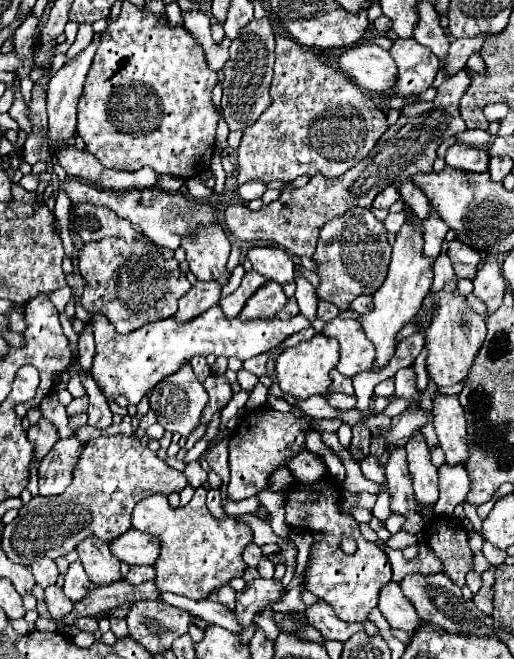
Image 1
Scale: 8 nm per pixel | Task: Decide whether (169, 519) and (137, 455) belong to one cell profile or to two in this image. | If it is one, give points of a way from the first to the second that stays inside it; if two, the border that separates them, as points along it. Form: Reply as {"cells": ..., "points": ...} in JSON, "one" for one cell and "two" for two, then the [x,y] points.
{"cells":"two","points":[[132,527],[132,513],[133,510],[136,508],[136,505],[141,500],[144,500],[146,497],[154,495],[165,495],[167,497]]}

